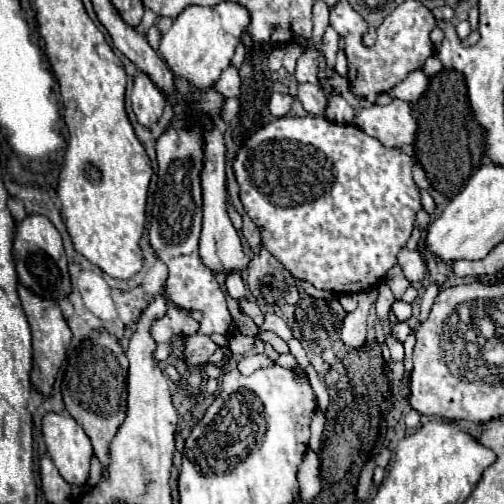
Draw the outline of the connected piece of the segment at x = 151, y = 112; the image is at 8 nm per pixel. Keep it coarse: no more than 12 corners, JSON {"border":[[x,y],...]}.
{"border":[[139,72],[131,90],[137,122],[153,128],[165,96]]}

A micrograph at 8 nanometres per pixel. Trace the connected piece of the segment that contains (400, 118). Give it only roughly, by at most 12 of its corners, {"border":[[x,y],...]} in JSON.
{"border":[[403,100],[363,108],[355,126],[387,148],[413,144],[417,122]]}

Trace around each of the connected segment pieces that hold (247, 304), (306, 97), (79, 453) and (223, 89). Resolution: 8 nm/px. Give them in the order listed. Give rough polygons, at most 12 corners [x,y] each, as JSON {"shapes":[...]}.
{"shapes":[[[251,298],[239,300],[247,316],[255,324],[263,322],[263,312]],[[299,84],[299,102],[325,116],[327,98],[317,84]],[[63,412],[43,418],[47,454],[63,480],[85,484],[93,448]],[[229,66],[213,86],[223,98],[239,96],[239,74]]]}

